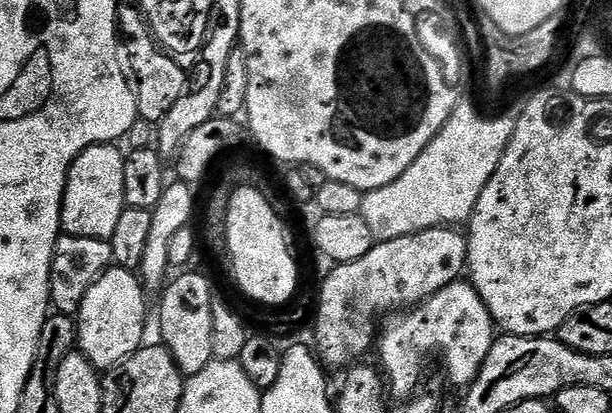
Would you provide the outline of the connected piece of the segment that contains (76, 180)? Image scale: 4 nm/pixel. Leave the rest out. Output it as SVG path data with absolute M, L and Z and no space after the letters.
M100 143L91 145L85 151L81 151L77 155L77 159L69 167L67 172L67 182L65 183L65 191L63 192L63 210L61 211L61 219L59 220L62 232L68 237L84 237L85 239L101 239L102 241L110 241L113 231L117 229L117 219L121 219L123 210L127 205L125 199L125 163L123 158L125 156L124 150L119 150L120 146L115 143Z

